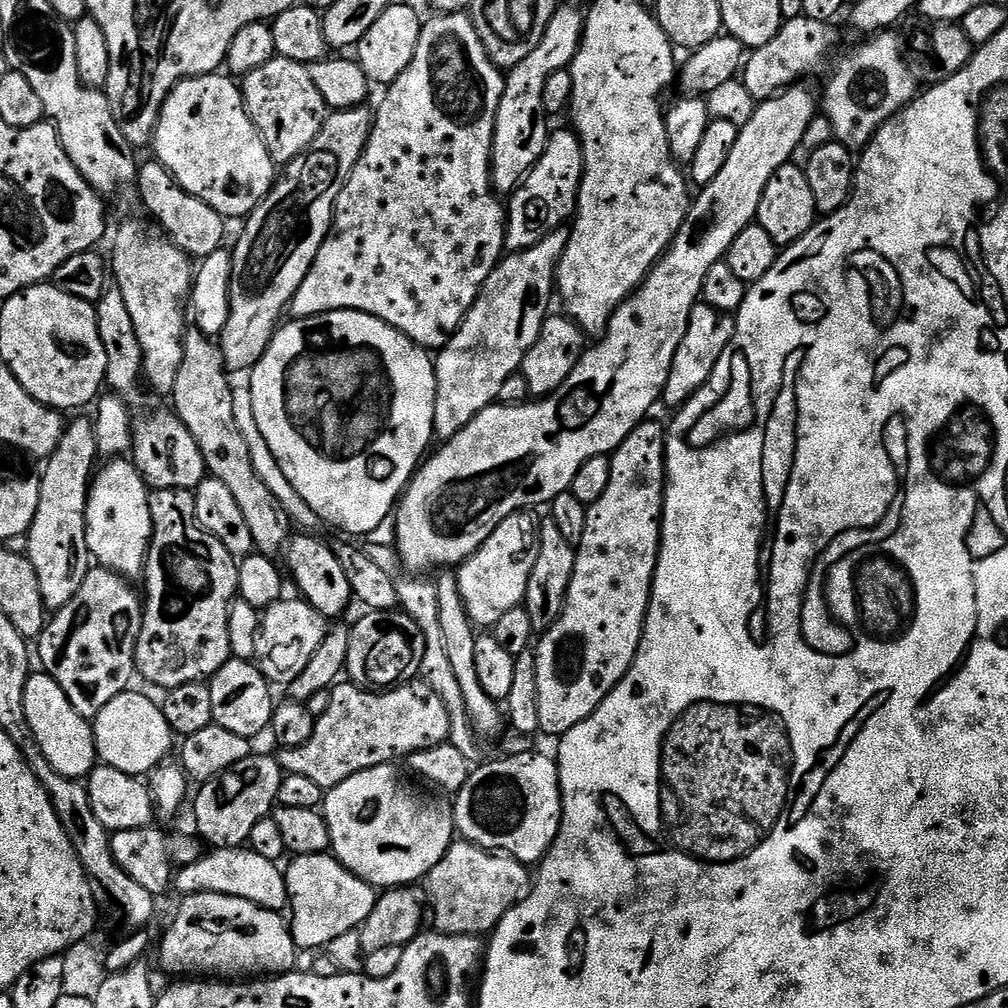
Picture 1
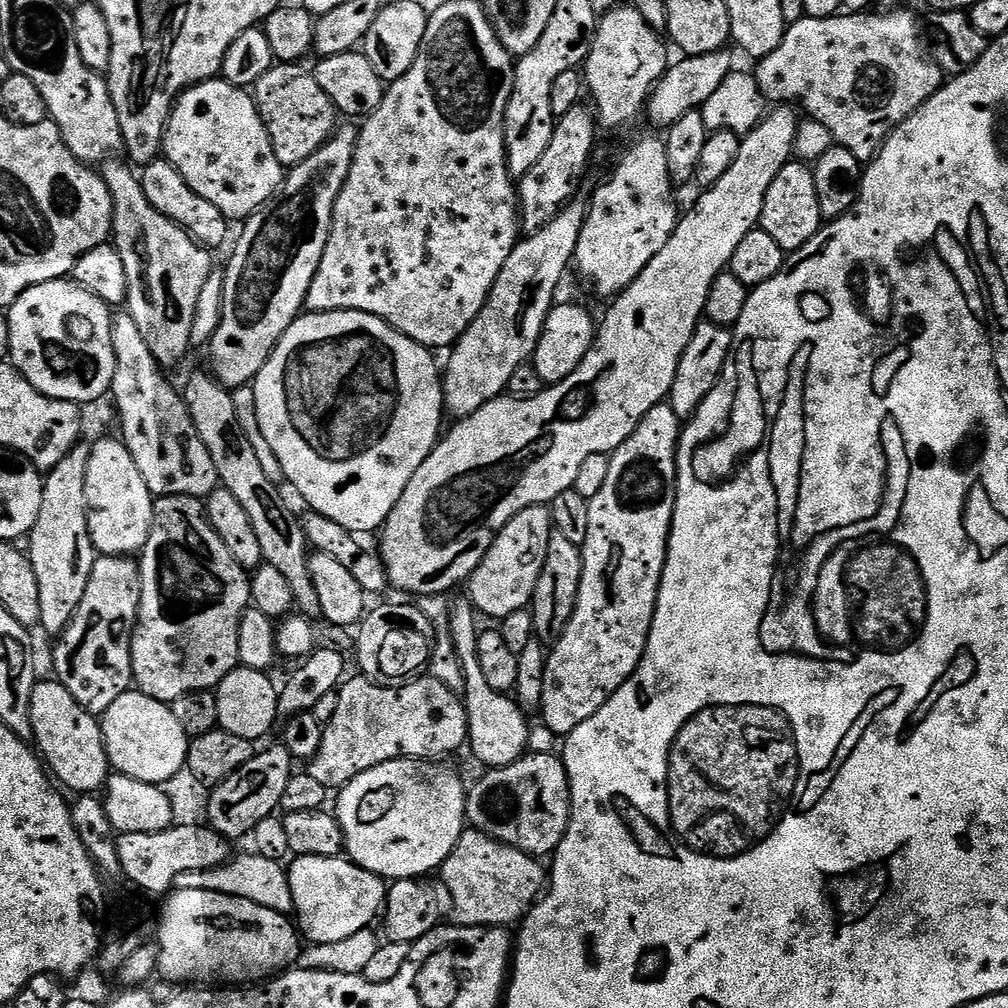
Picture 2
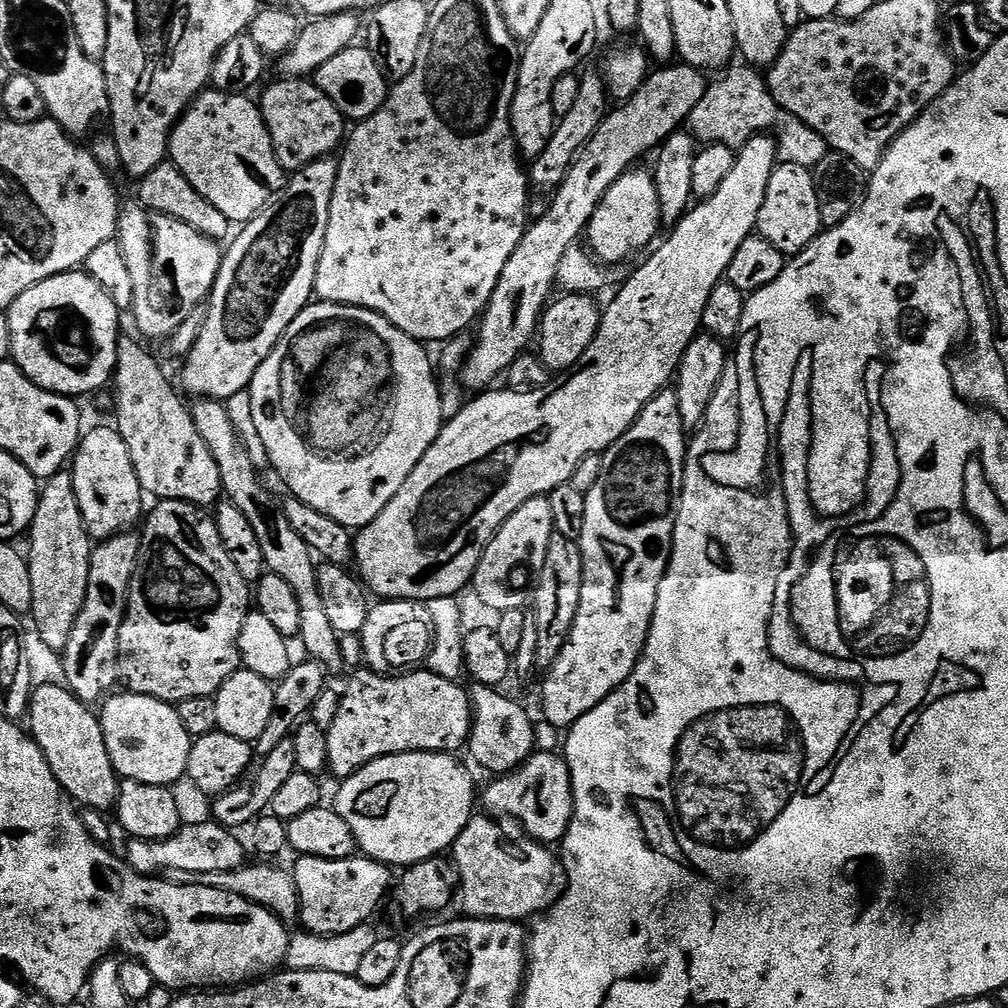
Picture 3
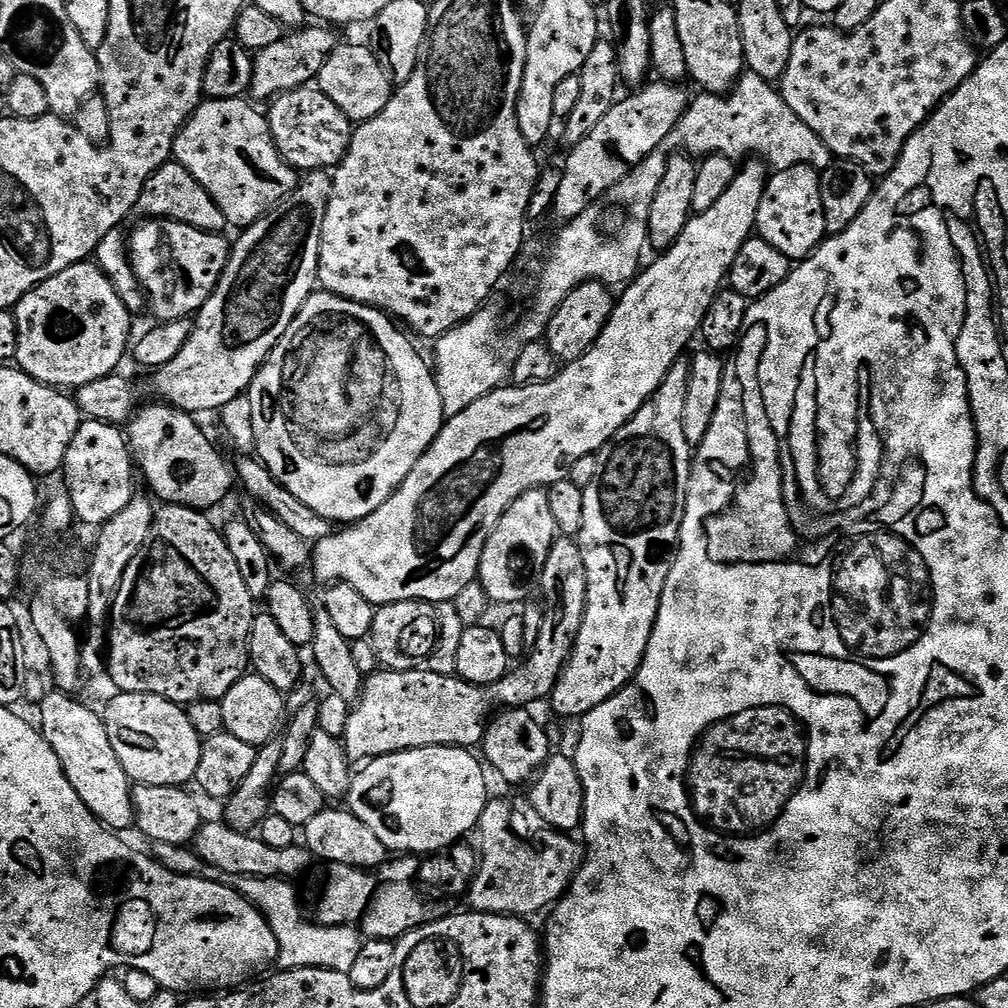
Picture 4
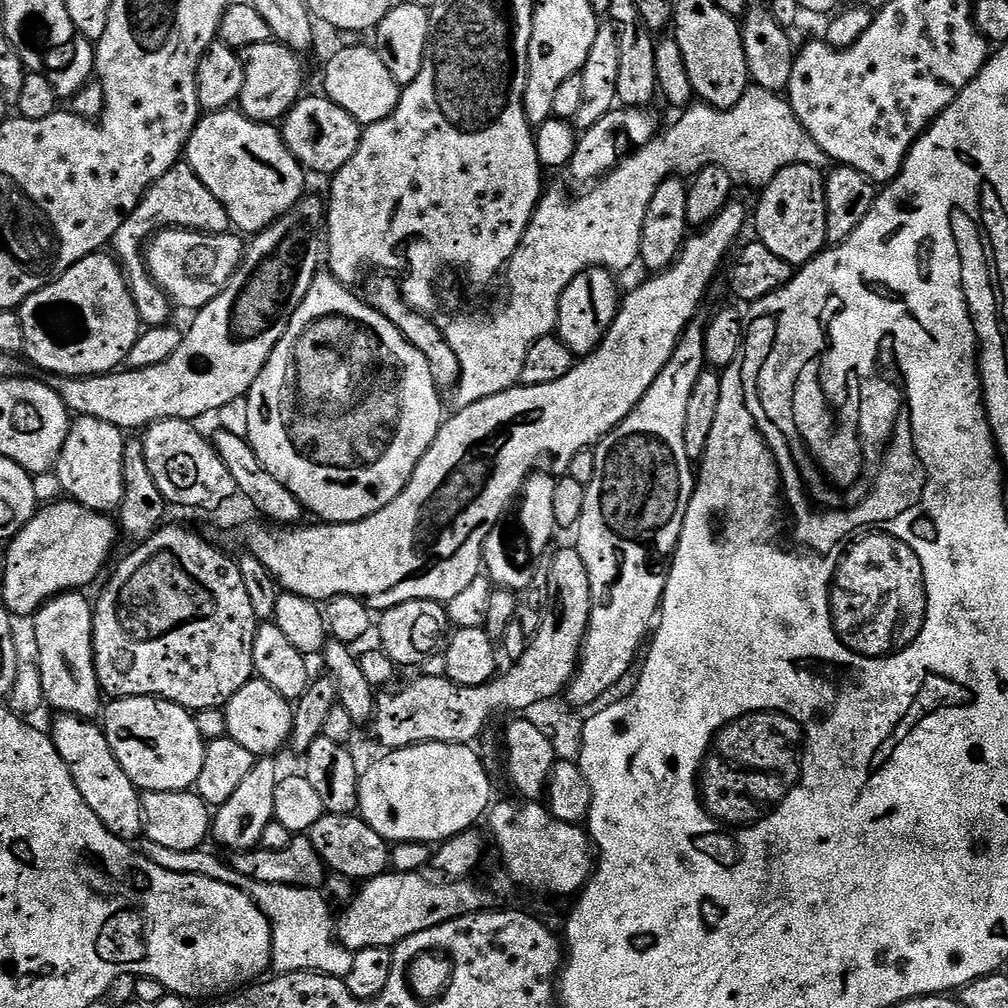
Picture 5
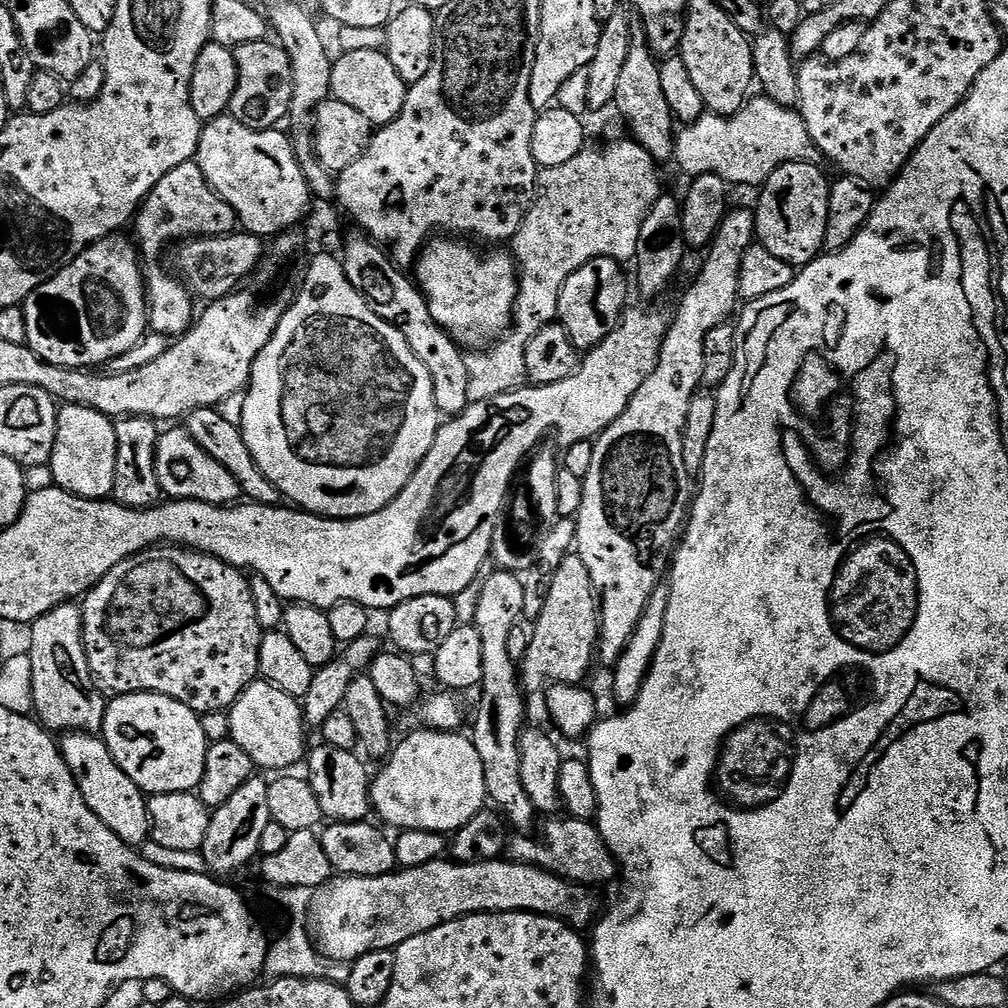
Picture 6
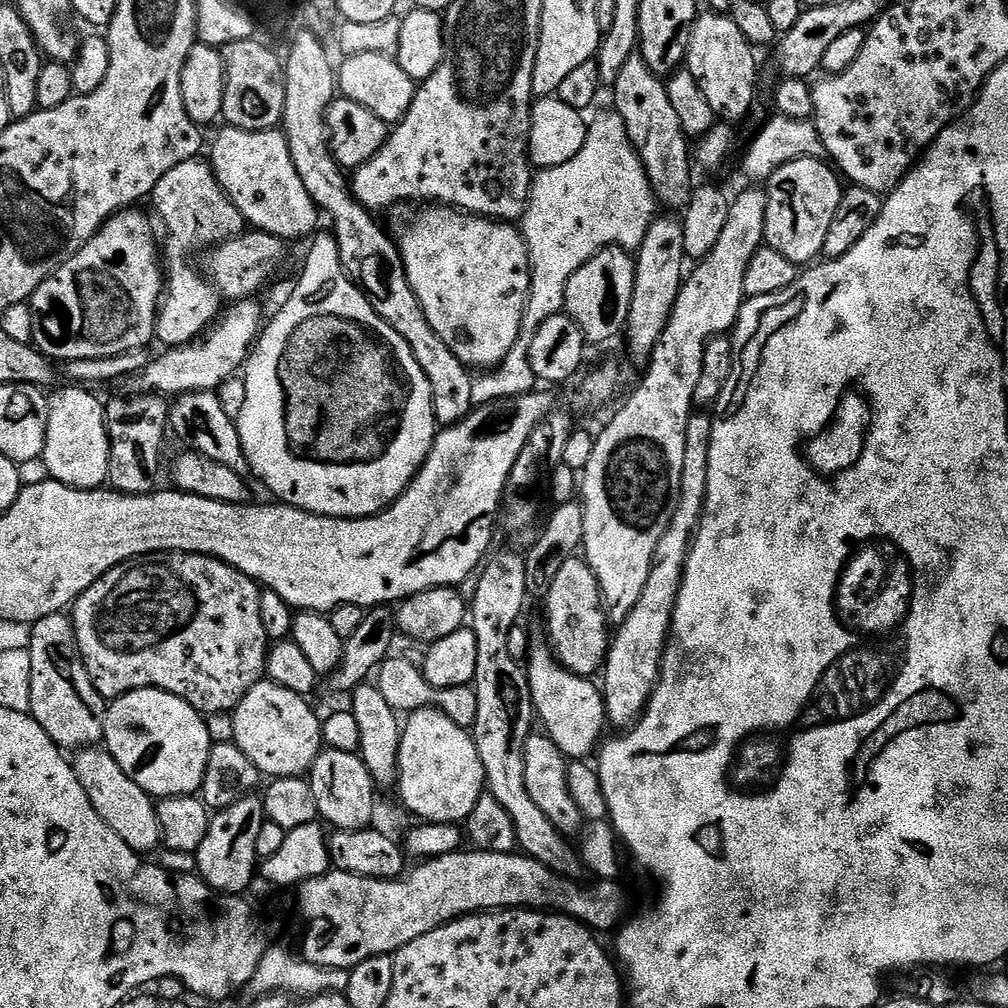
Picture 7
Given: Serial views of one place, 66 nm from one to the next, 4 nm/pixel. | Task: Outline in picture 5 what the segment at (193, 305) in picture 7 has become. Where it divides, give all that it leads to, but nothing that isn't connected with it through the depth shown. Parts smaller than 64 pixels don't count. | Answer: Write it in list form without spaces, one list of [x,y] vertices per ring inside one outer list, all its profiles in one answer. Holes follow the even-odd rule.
[[[187,162],[174,165],[158,182],[154,182],[146,190],[146,194],[134,206],[134,210],[118,226],[115,236],[110,241],[111,251],[124,270],[124,279],[128,281],[128,289],[134,298],[134,306],[140,315],[141,325],[157,328],[169,323],[168,296],[156,285],[155,278],[146,267],[146,245],[150,237],[166,228],[183,228],[193,232],[227,232],[230,225],[226,206],[206,190],[206,186],[194,174],[194,170]]]

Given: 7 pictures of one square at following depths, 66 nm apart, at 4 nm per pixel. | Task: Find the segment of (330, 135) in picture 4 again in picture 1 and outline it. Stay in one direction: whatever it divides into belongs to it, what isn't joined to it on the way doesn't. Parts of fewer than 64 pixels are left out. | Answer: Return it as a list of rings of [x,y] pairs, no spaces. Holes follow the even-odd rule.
[[[276,56],[270,62],[266,62],[266,66],[258,66],[258,70],[243,77],[242,91],[244,108],[254,122],[254,126],[260,131],[260,137],[266,142],[266,150],[270,150],[277,165],[287,166],[308,151],[308,147],[314,142],[314,138],[324,125],[326,105],[322,94],[319,93],[318,86],[314,84],[314,79],[308,73],[307,64],[299,64],[293,60]]]

